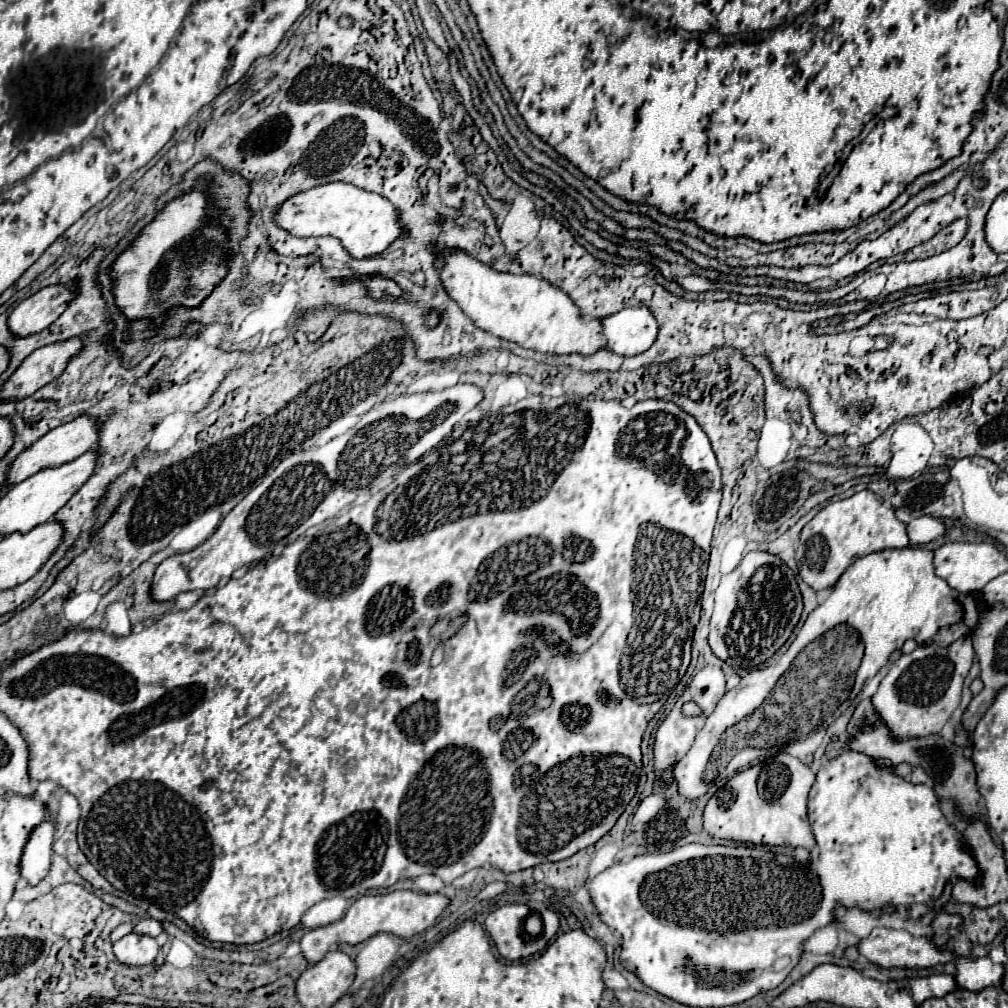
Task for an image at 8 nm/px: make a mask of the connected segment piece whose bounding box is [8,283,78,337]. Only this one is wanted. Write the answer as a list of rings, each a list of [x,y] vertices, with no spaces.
[[[64,283],[48,285],[34,293],[32,297],[24,299],[8,317],[8,327],[20,335],[32,335],[46,329],[54,319],[58,319],[72,297],[76,297],[78,287],[68,287]]]

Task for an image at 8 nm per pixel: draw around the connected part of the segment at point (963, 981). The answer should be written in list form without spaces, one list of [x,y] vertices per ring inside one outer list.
[[[988,957],[984,959],[960,959],[956,981],[962,989],[980,991],[986,987],[998,987],[1004,981],[1004,967],[994,965]]]

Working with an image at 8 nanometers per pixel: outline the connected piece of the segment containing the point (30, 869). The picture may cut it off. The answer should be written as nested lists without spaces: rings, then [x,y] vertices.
[[[48,819],[32,829],[32,837],[28,837],[28,845],[24,845],[24,857],[20,857],[20,873],[28,879],[30,885],[36,885],[48,873],[52,839],[54,825]]]

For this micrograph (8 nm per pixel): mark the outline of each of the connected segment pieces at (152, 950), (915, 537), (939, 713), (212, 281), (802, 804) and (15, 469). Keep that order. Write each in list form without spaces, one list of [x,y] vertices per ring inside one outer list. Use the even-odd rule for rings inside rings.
[[[128,933],[114,943],[114,955],[124,965],[150,965],[158,953],[158,945],[152,937]]]
[[[924,515],[908,523],[908,537],[912,545],[926,545],[934,539],[944,537],[944,533],[946,533],[944,523],[932,515]]]
[[[962,637],[944,649],[916,647],[910,655],[896,659],[888,667],[874,695],[874,707],[890,727],[892,737],[910,739],[938,733],[960,703],[964,679],[972,661],[974,649],[968,637]]]
[[[198,185],[194,193],[168,203],[164,211],[144,227],[132,247],[114,261],[114,297],[128,319],[154,317],[160,321],[172,305],[196,307],[224,277],[226,235],[220,227],[206,223],[204,209],[206,199],[202,185]]]
[[[778,753],[770,759],[764,761],[764,765],[752,765],[744,771],[738,771],[722,789],[718,789],[710,801],[704,807],[704,831],[710,833],[716,839],[732,839],[732,841],[744,841],[744,843],[756,843],[756,845],[792,845],[792,847],[814,847],[814,837],[808,825],[806,817],[806,797],[808,791],[814,783],[814,773],[810,767],[806,767],[800,759],[788,755],[788,753]],[[766,767],[766,787],[758,787],[758,777],[762,775],[762,769]]]
[[[80,415],[80,417],[76,417],[76,421],[68,421],[68,423],[60,425],[60,427],[56,427],[56,429],[52,429],[42,439],[38,439],[30,449],[20,453],[20,457],[12,463],[12,467],[8,471],[8,483],[16,485],[16,483],[28,479],[30,475],[38,473],[40,469],[58,467],[62,463],[74,461],[82,453],[90,451],[96,445],[98,437],[100,437],[100,421],[98,421],[98,417],[92,417],[92,415]]]

